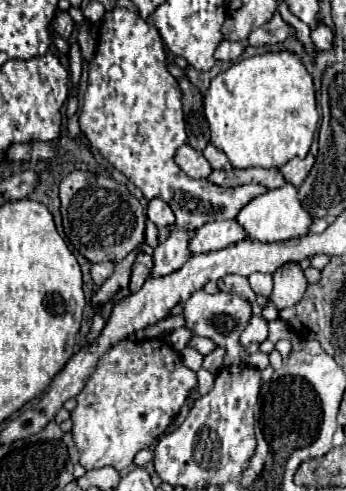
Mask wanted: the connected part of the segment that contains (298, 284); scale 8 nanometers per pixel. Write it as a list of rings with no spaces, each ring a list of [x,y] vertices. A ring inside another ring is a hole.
[[[286,263],[286,265],[278,267],[272,277],[274,277],[274,291],[270,297],[276,305],[276,309],[292,307],[302,299],[308,281],[306,281],[300,265]]]

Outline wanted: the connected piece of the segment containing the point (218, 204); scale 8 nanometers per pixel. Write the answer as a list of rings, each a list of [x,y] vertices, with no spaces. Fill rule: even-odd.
[[[116,7],[108,11],[100,27],[96,57],[90,63],[88,71],[88,89],[84,97],[84,107],[80,111],[80,129],[88,137],[92,147],[96,147],[104,159],[108,159],[118,171],[122,171],[144,193],[148,201],[160,197],[172,207],[176,215],[176,227],[180,231],[194,231],[208,221],[234,219],[246,203],[266,193],[268,187],[258,183],[248,183],[240,187],[218,187],[206,179],[192,179],[184,171],[180,171],[174,163],[174,151],[186,143],[186,123],[180,99],[182,93],[176,79],[166,69],[166,49],[156,27],[128,9]],[[120,69],[122,77],[116,79],[116,73],[120,73]]]

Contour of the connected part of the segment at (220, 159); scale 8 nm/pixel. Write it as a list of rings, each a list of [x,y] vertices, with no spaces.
[[[206,145],[206,149],[202,153],[208,159],[208,163],[212,165],[212,169],[224,169],[224,171],[228,171],[232,167],[230,161],[228,161],[228,157],[222,151],[218,151],[216,147],[212,147],[212,145]]]

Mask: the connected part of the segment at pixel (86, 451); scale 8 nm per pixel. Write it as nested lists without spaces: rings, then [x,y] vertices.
[[[124,339],[110,347],[100,359],[94,373],[88,377],[82,393],[76,397],[78,405],[72,411],[72,435],[74,443],[80,449],[80,465],[90,469],[100,467],[114,467],[118,471],[132,465],[134,455],[142,449],[148,449],[172,423],[180,407],[184,405],[188,391],[196,389],[196,373],[184,367],[180,353],[174,351],[172,345],[160,339],[144,339],[144,341],[130,341]]]

